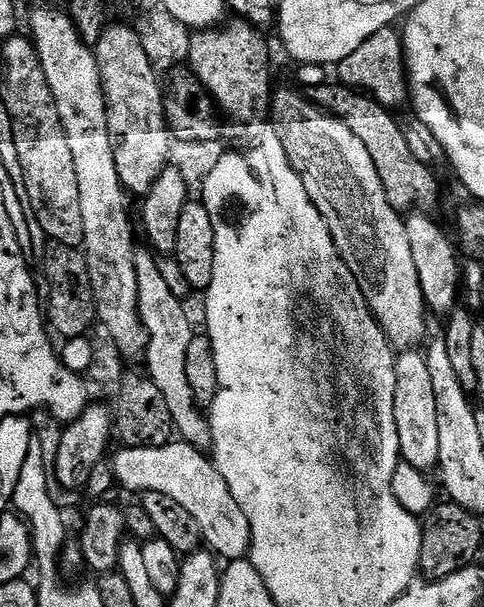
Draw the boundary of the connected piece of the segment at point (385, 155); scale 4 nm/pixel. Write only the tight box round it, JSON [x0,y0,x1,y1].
[311,83,437,211]

